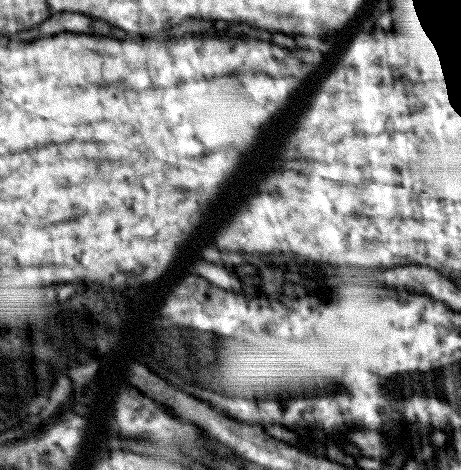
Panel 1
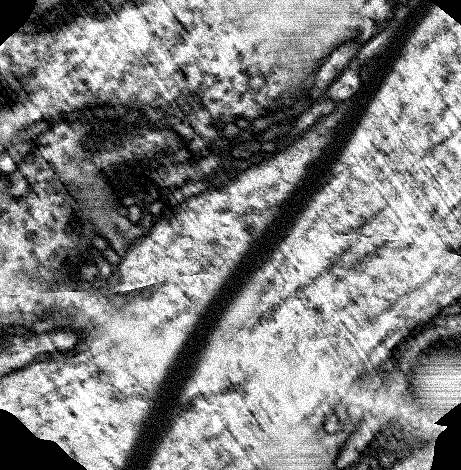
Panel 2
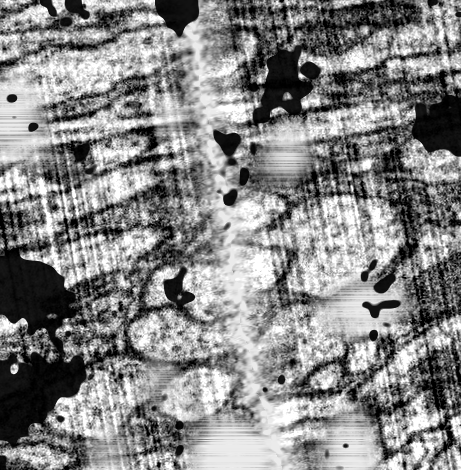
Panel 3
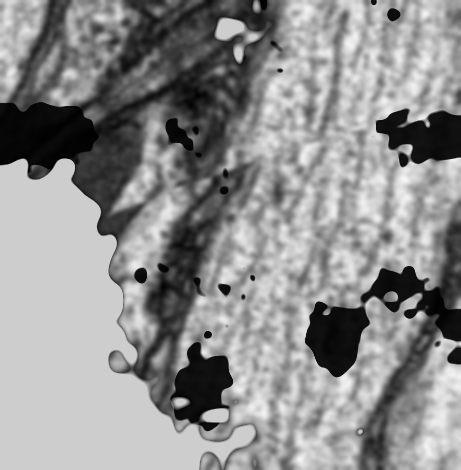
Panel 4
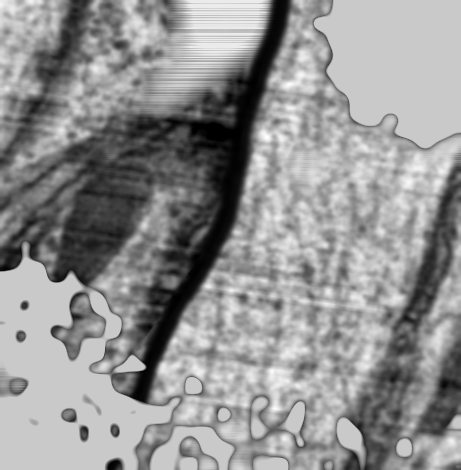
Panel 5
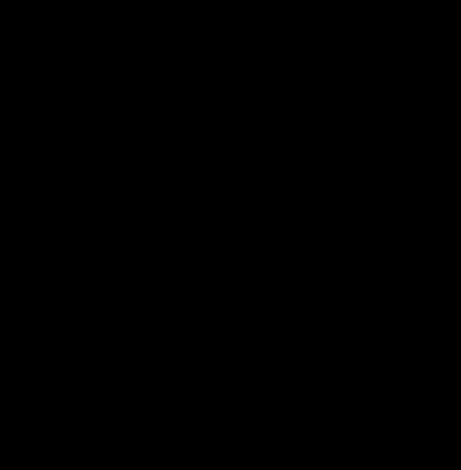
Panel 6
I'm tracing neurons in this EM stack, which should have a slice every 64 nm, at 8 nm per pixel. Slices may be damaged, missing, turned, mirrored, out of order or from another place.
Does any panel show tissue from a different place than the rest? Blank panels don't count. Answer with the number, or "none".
3

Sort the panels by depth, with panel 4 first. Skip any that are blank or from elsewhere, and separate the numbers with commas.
4, 1, 5, 2

